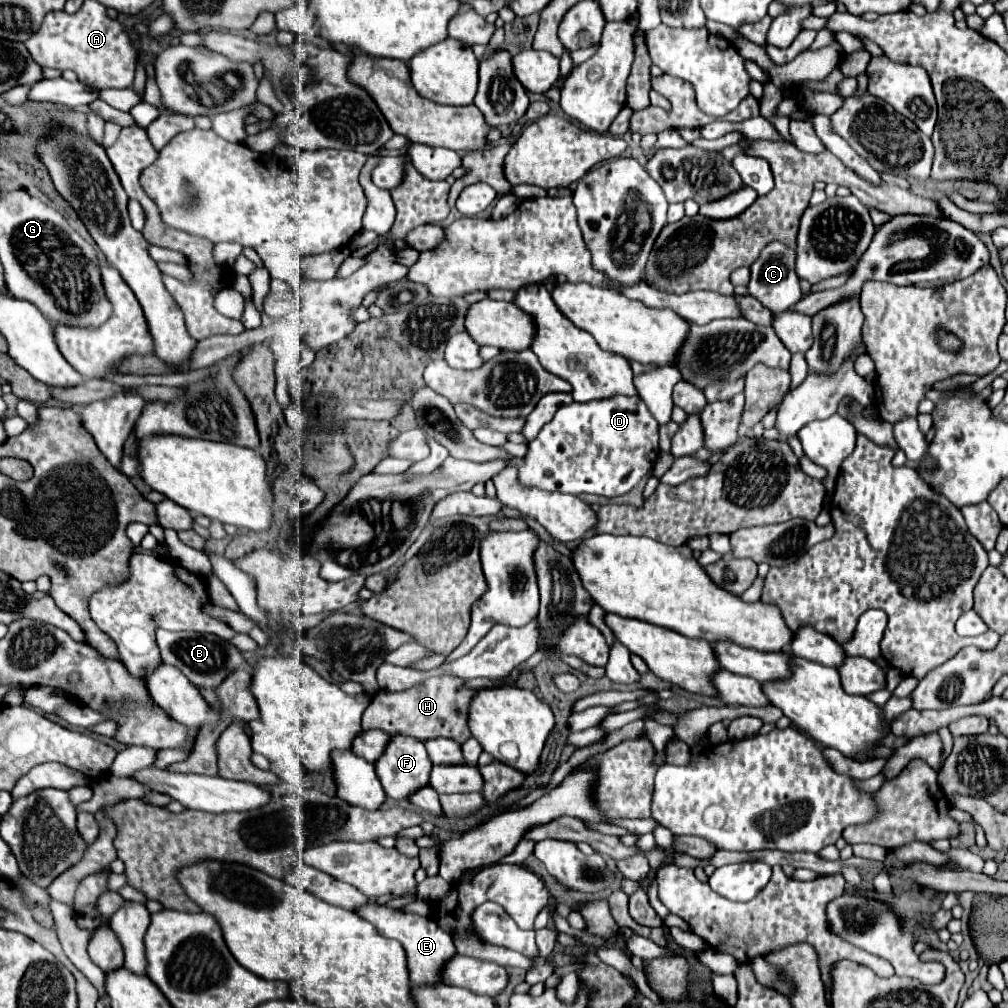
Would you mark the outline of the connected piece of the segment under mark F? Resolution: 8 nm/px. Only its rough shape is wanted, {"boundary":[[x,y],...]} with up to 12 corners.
{"boundary":[[391,737],[375,773],[391,799],[429,783],[421,741]]}

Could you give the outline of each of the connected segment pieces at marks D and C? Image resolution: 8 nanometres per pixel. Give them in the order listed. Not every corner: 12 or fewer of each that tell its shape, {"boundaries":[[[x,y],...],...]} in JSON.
{"boundaries":[[[639,397],[561,405],[519,483],[625,495],[659,457]],[[767,245],[751,265],[749,293],[771,311],[803,293],[795,249]]]}

